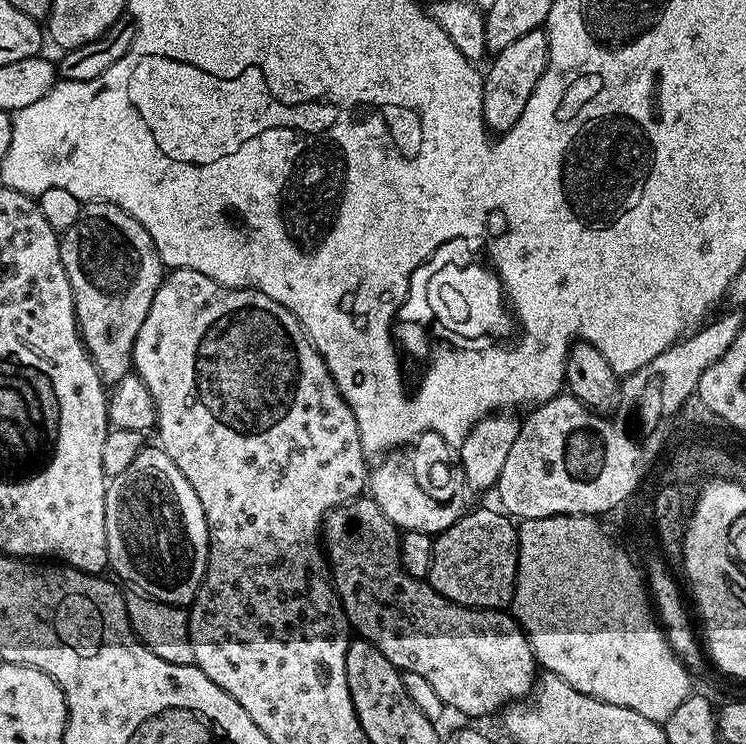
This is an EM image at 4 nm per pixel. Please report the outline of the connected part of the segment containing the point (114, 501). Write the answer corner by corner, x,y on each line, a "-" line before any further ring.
145,446
122,470
122,474
111,477
106,494
106,542
111,571
116,571
125,585
177,606
191,605
208,565
208,527
202,514
202,502
194,494
194,486
186,482
182,470
170,462
168,455
159,446

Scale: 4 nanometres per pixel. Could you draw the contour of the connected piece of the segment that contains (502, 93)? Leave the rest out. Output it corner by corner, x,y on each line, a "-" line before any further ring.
537,30
530,34
522,34
522,38
510,42
506,50
495,53
491,59
492,65
489,66
488,73
485,71
482,76
484,82
482,114
489,133
503,134
510,131
514,122
518,122
518,118
524,116
526,102
530,102
536,83
548,69
550,59
548,33
544,30

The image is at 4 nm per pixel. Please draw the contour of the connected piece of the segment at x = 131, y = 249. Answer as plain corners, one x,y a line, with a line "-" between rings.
88,202
81,207
78,222
74,222
74,226
70,226
70,230
66,230
60,236
60,257
62,258
62,266
66,270
66,278
70,278
70,290
74,294
76,325
80,327
84,347
88,349
89,356
95,360
96,369
100,371
100,379
104,381
105,385
111,386
117,384
123,376
127,376
133,371
132,351
134,350
134,342
138,338
138,330
142,330
142,322
146,322
146,314
150,314
150,304
154,302
154,294
158,290
161,280
166,275
166,269
160,262
158,250
154,246
154,242
150,238
148,231
134,217
126,214
126,210
122,210
116,204

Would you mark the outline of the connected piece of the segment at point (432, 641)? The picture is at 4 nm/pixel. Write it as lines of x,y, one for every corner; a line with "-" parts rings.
371,498
351,500
348,504
343,504
341,508
335,508
333,512
329,512
324,517
322,547
326,553
332,584
336,587
340,605
344,607
344,613
348,619
351,631
359,639
369,640
374,646
378,646
378,650
382,650
382,654
386,654
386,658
393,666
399,668
401,673
413,672
414,674
419,674
436,691
438,698
442,698
445,709
452,711
453,708
454,711
461,712
464,716
488,716
491,712
497,711
496,713
499,713
505,706
525,699
528,693
532,691
532,686
536,682
538,665
536,663
536,655
533,654
532,647
528,641
528,635
524,633
524,629
521,628
515,615
509,614
504,610
467,608
461,604
455,604
447,600
442,594
434,591
431,584
406,574
406,570
400,561
401,535
401,529
396,528
394,522
390,522
390,518
386,518
386,514
382,514
380,507

